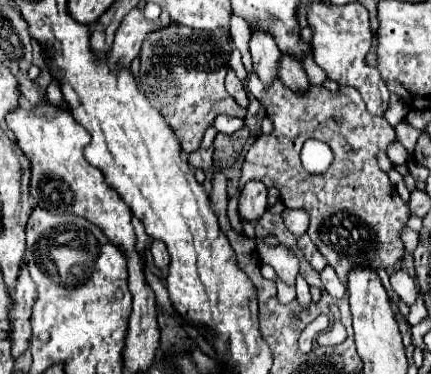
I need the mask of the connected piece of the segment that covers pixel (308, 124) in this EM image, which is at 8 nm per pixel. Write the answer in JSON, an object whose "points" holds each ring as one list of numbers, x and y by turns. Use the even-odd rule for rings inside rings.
{"points":[[251,74,249,92,257,96,257,100,263,104,267,118,273,122,275,130,269,136,259,136,249,148,243,162,239,188,243,188,245,182,249,180,261,180,269,188,277,188,281,192,281,200,287,208,307,210,311,216,307,234,317,246,317,250,325,256,327,264,335,268,343,286,347,286,347,276,355,268,371,268,375,272,379,268,385,268,387,272,393,272,397,264,403,262,403,256,405,256,401,232,407,226,411,212,407,202,403,202,401,196,397,194,397,188,391,184,389,176,379,168,377,154,389,148,389,144,395,140,395,130,387,124,385,118,371,116,365,110,365,102,361,94,357,94,357,90,353,90,351,86,341,86,339,94,331,94,325,86,311,86,307,94,299,96,291,92,287,86,283,86,279,80,277,80,277,86,265,86,257,78,257,74],[309,138,327,142,335,154,333,164,323,174,309,174,301,166,299,152,305,140]]}

